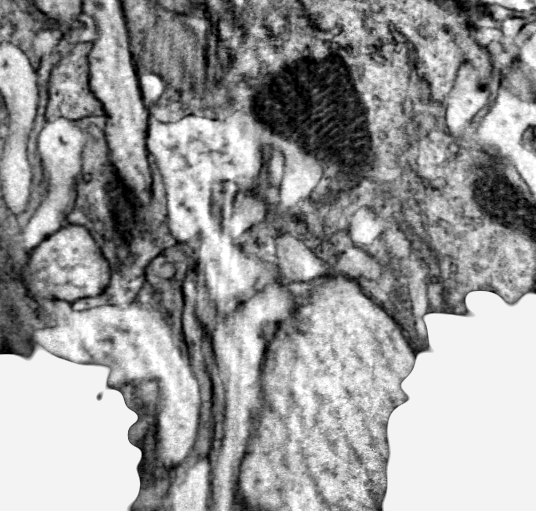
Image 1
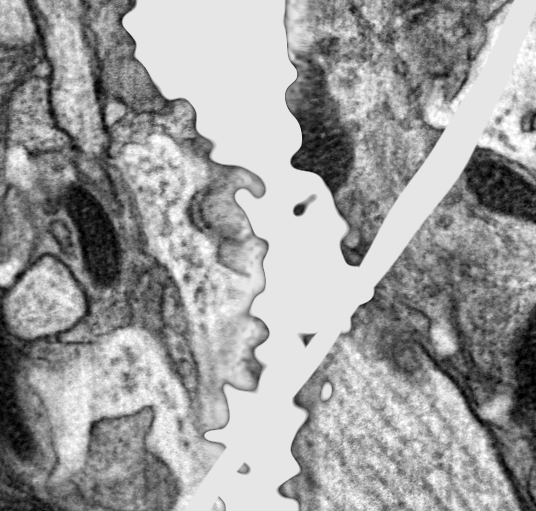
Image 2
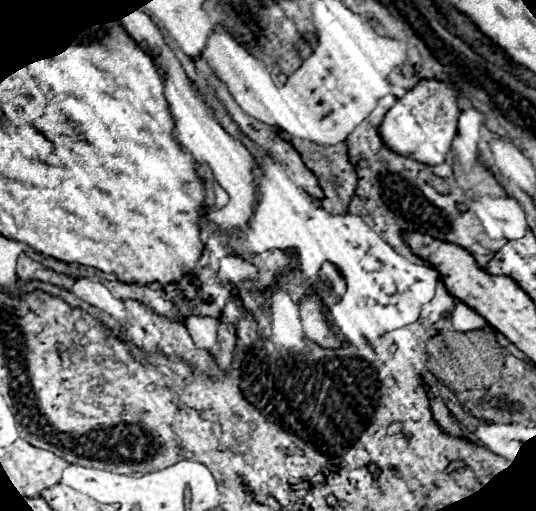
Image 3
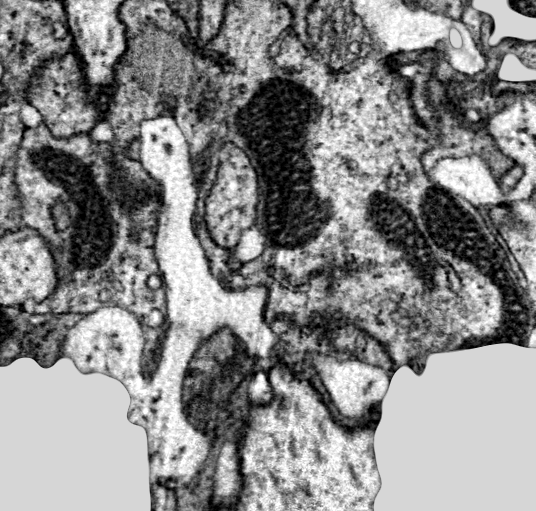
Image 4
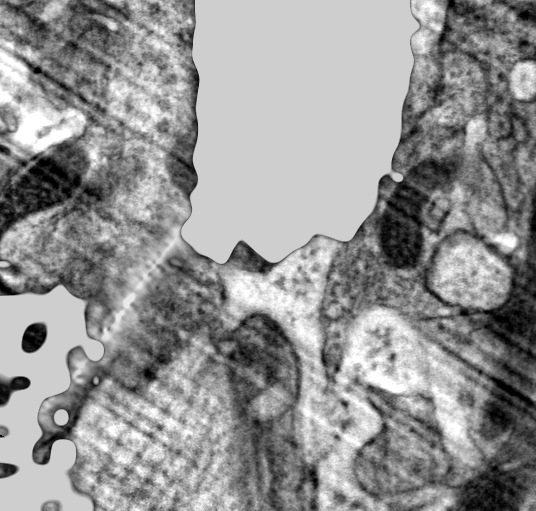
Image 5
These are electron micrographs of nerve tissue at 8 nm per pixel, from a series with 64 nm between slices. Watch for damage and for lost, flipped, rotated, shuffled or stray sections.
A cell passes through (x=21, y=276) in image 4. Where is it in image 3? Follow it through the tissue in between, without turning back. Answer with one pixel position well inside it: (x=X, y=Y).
(x=421, y=124)

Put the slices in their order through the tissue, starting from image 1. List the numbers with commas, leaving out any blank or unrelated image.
1, 3, 2, 5, 4

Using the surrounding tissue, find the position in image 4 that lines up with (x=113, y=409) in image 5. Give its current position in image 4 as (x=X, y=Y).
(x=361, y=438)

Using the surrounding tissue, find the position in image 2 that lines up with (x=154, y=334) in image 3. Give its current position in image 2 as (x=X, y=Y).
(x=415, y=266)

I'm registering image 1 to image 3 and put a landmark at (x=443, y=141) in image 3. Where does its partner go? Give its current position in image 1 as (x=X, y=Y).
(x=59, y=239)

